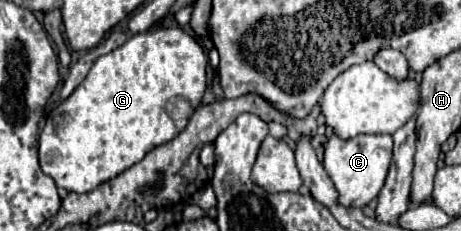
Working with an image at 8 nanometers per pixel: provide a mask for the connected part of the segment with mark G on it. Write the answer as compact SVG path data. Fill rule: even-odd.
M179 25L131 35L121 47L99 57L85 81L47 117L39 135L39 161L43 173L61 189L87 193L139 163L151 149L171 141L185 129L193 109L201 105L207 85L207 65L209 59L205 49Z

